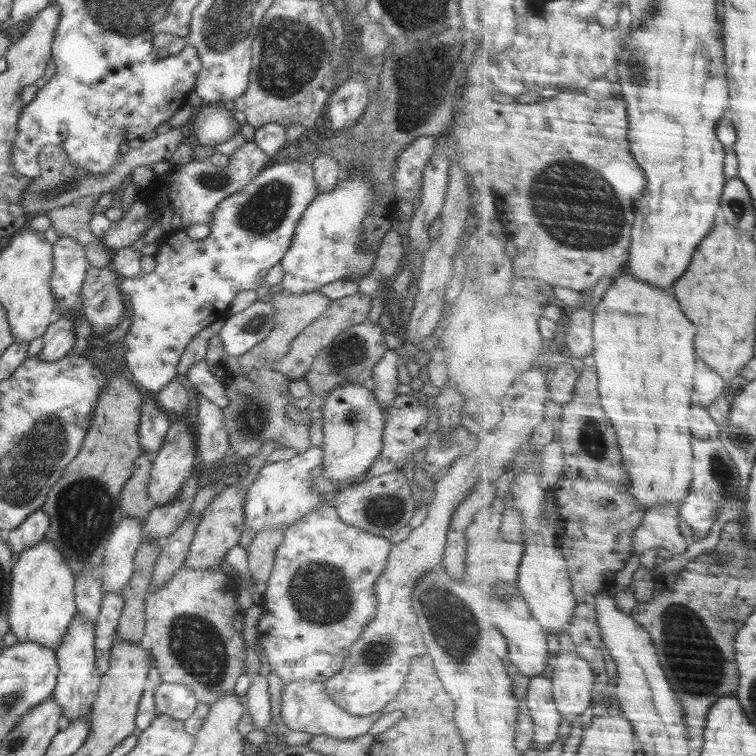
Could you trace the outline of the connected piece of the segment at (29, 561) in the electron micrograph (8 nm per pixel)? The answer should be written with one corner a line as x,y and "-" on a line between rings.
42,539
22,554
15,555
11,574
8,630
16,636
18,643
36,642
54,650
62,644
74,616
77,615
74,586
74,574
51,540

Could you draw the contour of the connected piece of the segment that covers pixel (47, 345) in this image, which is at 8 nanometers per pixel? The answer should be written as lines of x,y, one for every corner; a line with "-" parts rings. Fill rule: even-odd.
62,313
54,323
48,325
43,334
43,345
38,353
42,362
56,362
72,352
77,341
76,325
72,315

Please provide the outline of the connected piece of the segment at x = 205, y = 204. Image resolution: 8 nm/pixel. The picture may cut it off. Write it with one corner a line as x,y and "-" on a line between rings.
247,140
242,148
238,148
230,158
230,164
225,167
214,165
208,160
191,161
182,165
177,170
170,170
166,176
158,177
147,188
142,188
142,200
148,204
154,204
154,210
161,213
166,208
170,209
172,216
178,214
181,218
180,231
184,232
194,224
212,224
212,212
218,208
218,203
227,196
240,192
251,180
262,172
267,166
273,163
271,158
252,140

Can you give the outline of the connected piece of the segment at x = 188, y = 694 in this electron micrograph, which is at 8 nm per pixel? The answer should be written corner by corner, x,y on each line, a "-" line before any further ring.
162,681
154,690
154,702
158,713
176,720
185,721
198,706
199,702
190,686

